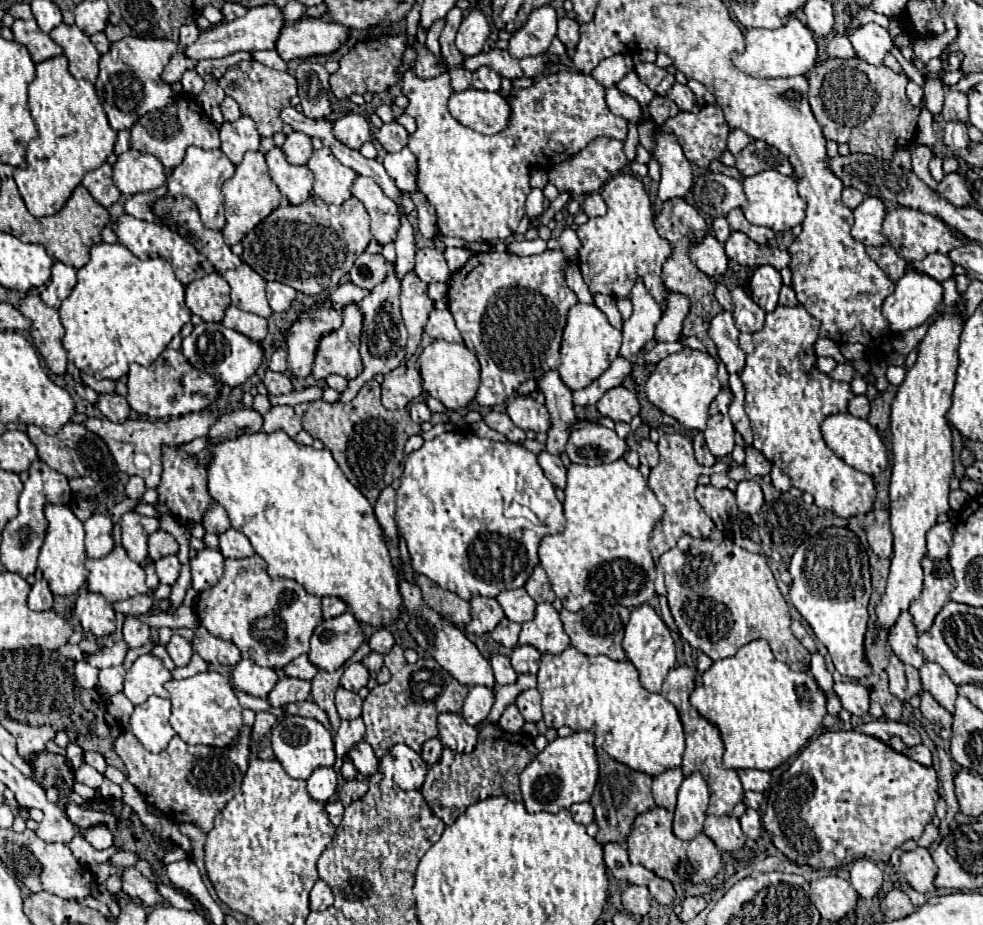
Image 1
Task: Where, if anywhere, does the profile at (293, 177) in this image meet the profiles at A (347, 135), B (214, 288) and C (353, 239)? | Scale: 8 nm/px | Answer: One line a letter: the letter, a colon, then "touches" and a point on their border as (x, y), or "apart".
A: apart
B: apart
C: touches (299, 203)

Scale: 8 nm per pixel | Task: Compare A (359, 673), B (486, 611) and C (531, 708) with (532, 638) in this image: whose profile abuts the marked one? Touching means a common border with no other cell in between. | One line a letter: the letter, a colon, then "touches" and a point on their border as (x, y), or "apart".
A: apart
B: apart
C: apart

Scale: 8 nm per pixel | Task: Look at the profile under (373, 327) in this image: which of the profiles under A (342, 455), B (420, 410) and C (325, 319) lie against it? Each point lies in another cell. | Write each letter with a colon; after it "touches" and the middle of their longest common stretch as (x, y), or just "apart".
A: touches (356, 394)
B: apart
C: apart

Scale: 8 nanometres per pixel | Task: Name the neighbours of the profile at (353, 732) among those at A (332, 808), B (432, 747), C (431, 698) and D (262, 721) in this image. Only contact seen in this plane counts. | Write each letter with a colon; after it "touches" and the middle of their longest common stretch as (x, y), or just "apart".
A: apart
B: apart
C: touches (365, 727)
D: apart

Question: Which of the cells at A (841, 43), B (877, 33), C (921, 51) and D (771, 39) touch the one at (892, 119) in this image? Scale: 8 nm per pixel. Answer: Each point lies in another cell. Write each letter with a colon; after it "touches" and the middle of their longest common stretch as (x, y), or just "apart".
A: touches (841, 57)
B: touches (868, 62)
C: apart
D: touches (812, 67)

